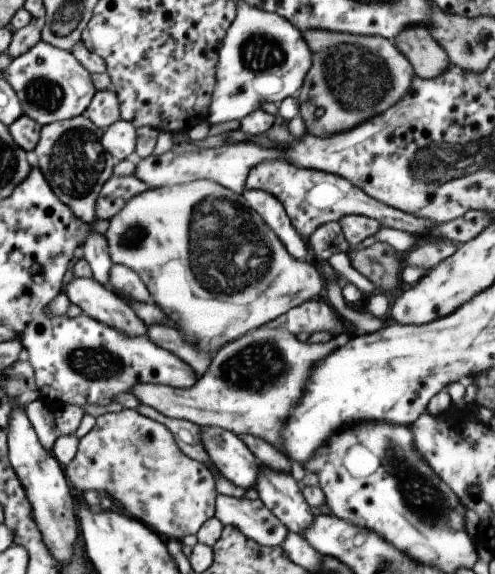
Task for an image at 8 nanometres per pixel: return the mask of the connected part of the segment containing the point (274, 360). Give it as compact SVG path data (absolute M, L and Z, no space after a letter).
M262 325L222 345L212 356L211 368L198 376L190 388L138 383L131 393L141 405L151 407L165 417L183 419L199 427L216 427L237 436L250 435L285 455L278 432L303 391L308 369L313 362L345 344L349 337L339 332L324 344L301 343L286 331Z

